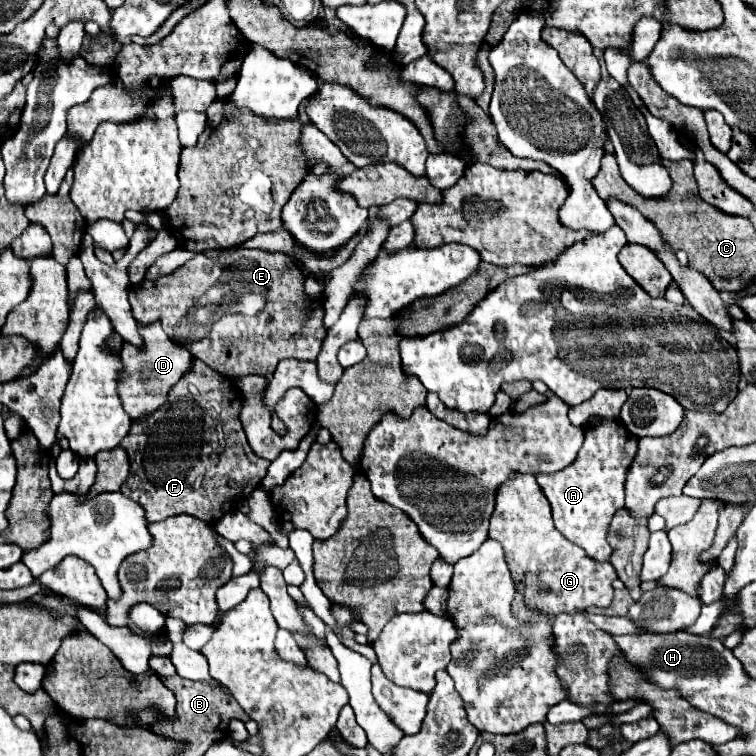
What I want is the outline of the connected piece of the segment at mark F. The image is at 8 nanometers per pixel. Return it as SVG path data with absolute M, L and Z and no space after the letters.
M193 360L193 372L187 372L169 392L169 404L159 408L159 412L153 412L153 416L131 424L129 436L121 442L121 448L129 454L131 472L119 492L143 506L149 524L177 514L191 514L203 522L217 522L223 514L237 510L261 484L269 468L269 460L253 456L241 428L239 410L241 394L233 388L233 382L227 382L203 362Z

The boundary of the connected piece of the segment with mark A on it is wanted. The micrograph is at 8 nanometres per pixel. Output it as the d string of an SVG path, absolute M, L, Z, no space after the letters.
M599 418L585 430L583 446L569 468L537 476L537 484L551 504L557 530L569 538L569 542L581 546L587 556L597 562L609 562L611 546L607 544L607 530L613 514L625 504L623 482L635 454L637 436L625 430L615 418Z

